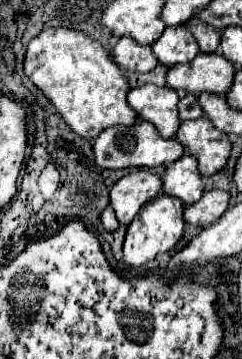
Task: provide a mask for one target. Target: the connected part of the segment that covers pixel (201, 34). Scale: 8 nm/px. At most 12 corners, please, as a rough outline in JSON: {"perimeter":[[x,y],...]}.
{"perimeter":[[200,17],[186,25],[196,37],[202,53],[212,53],[220,45],[220,31]]}

